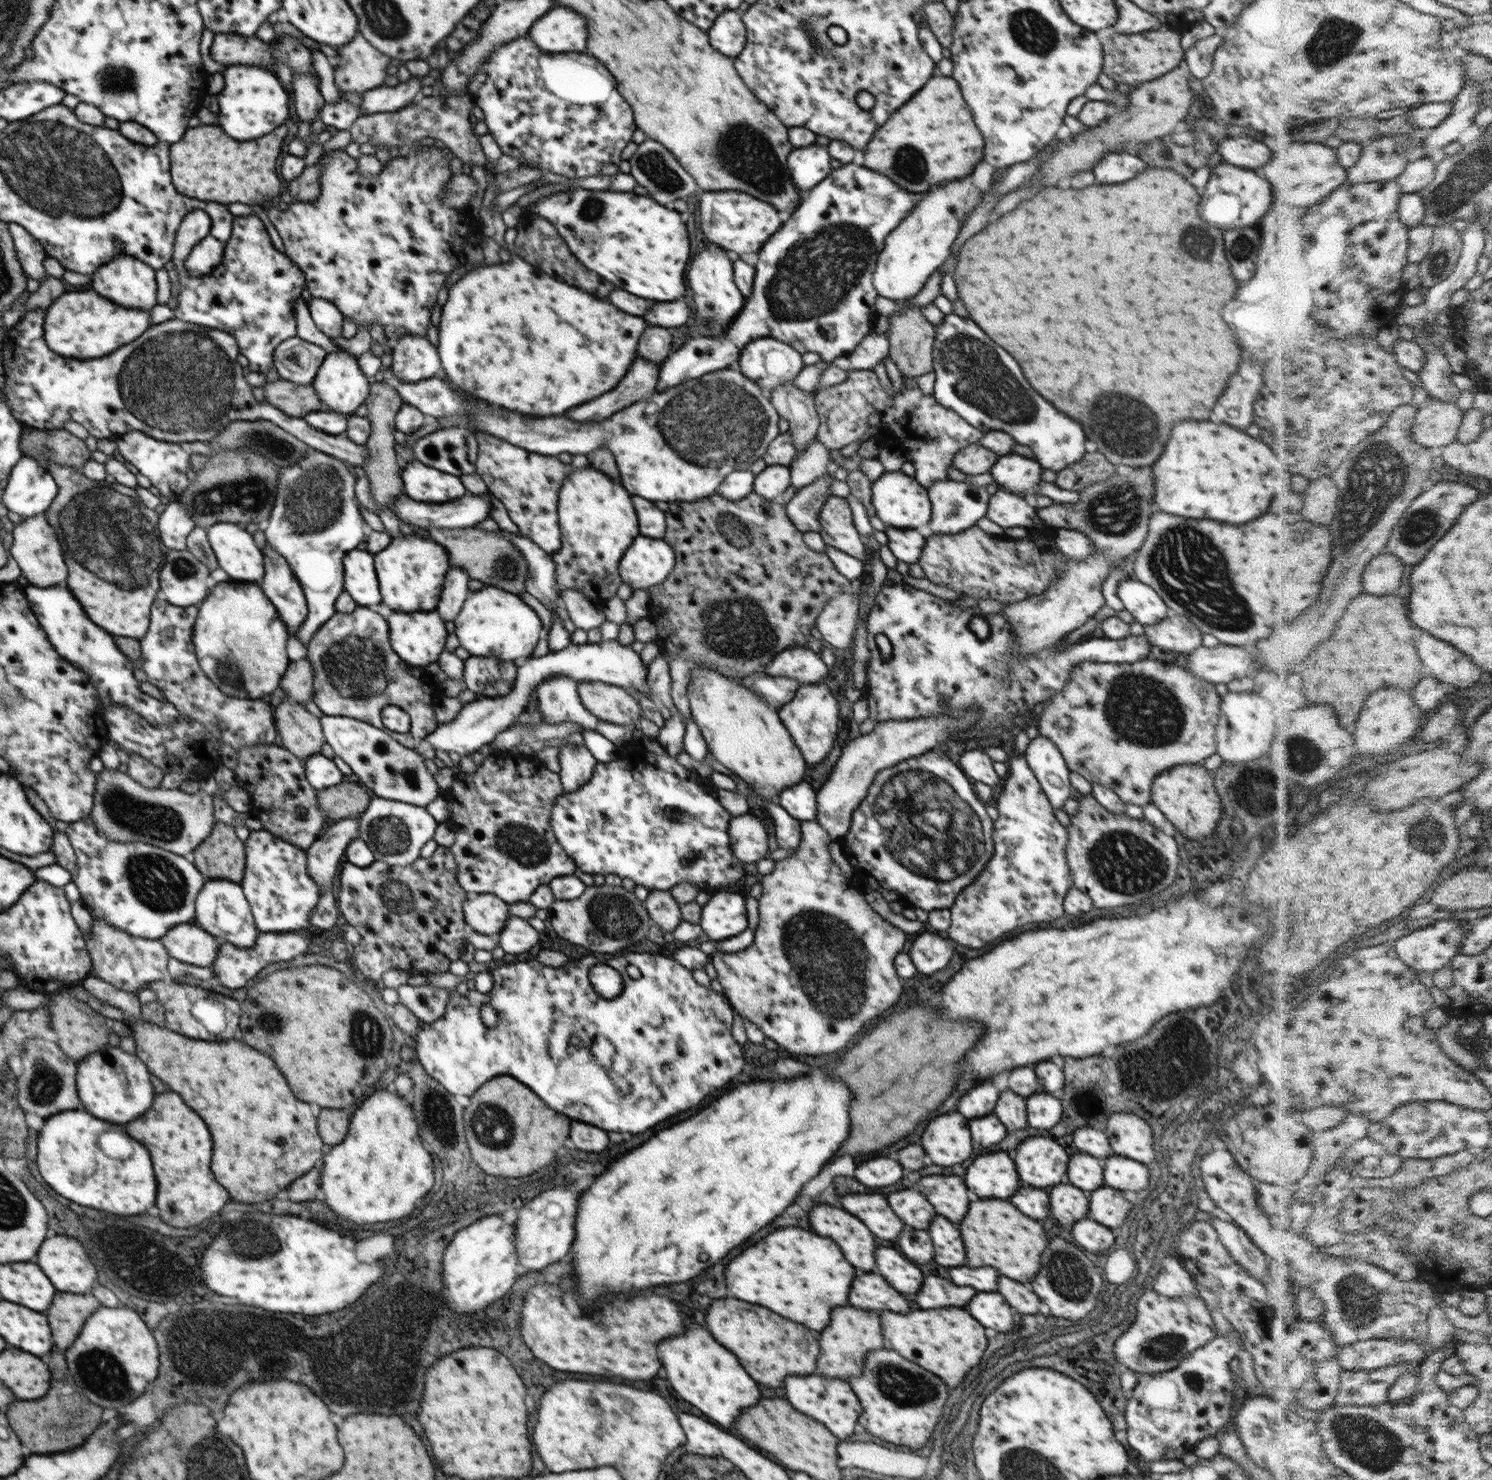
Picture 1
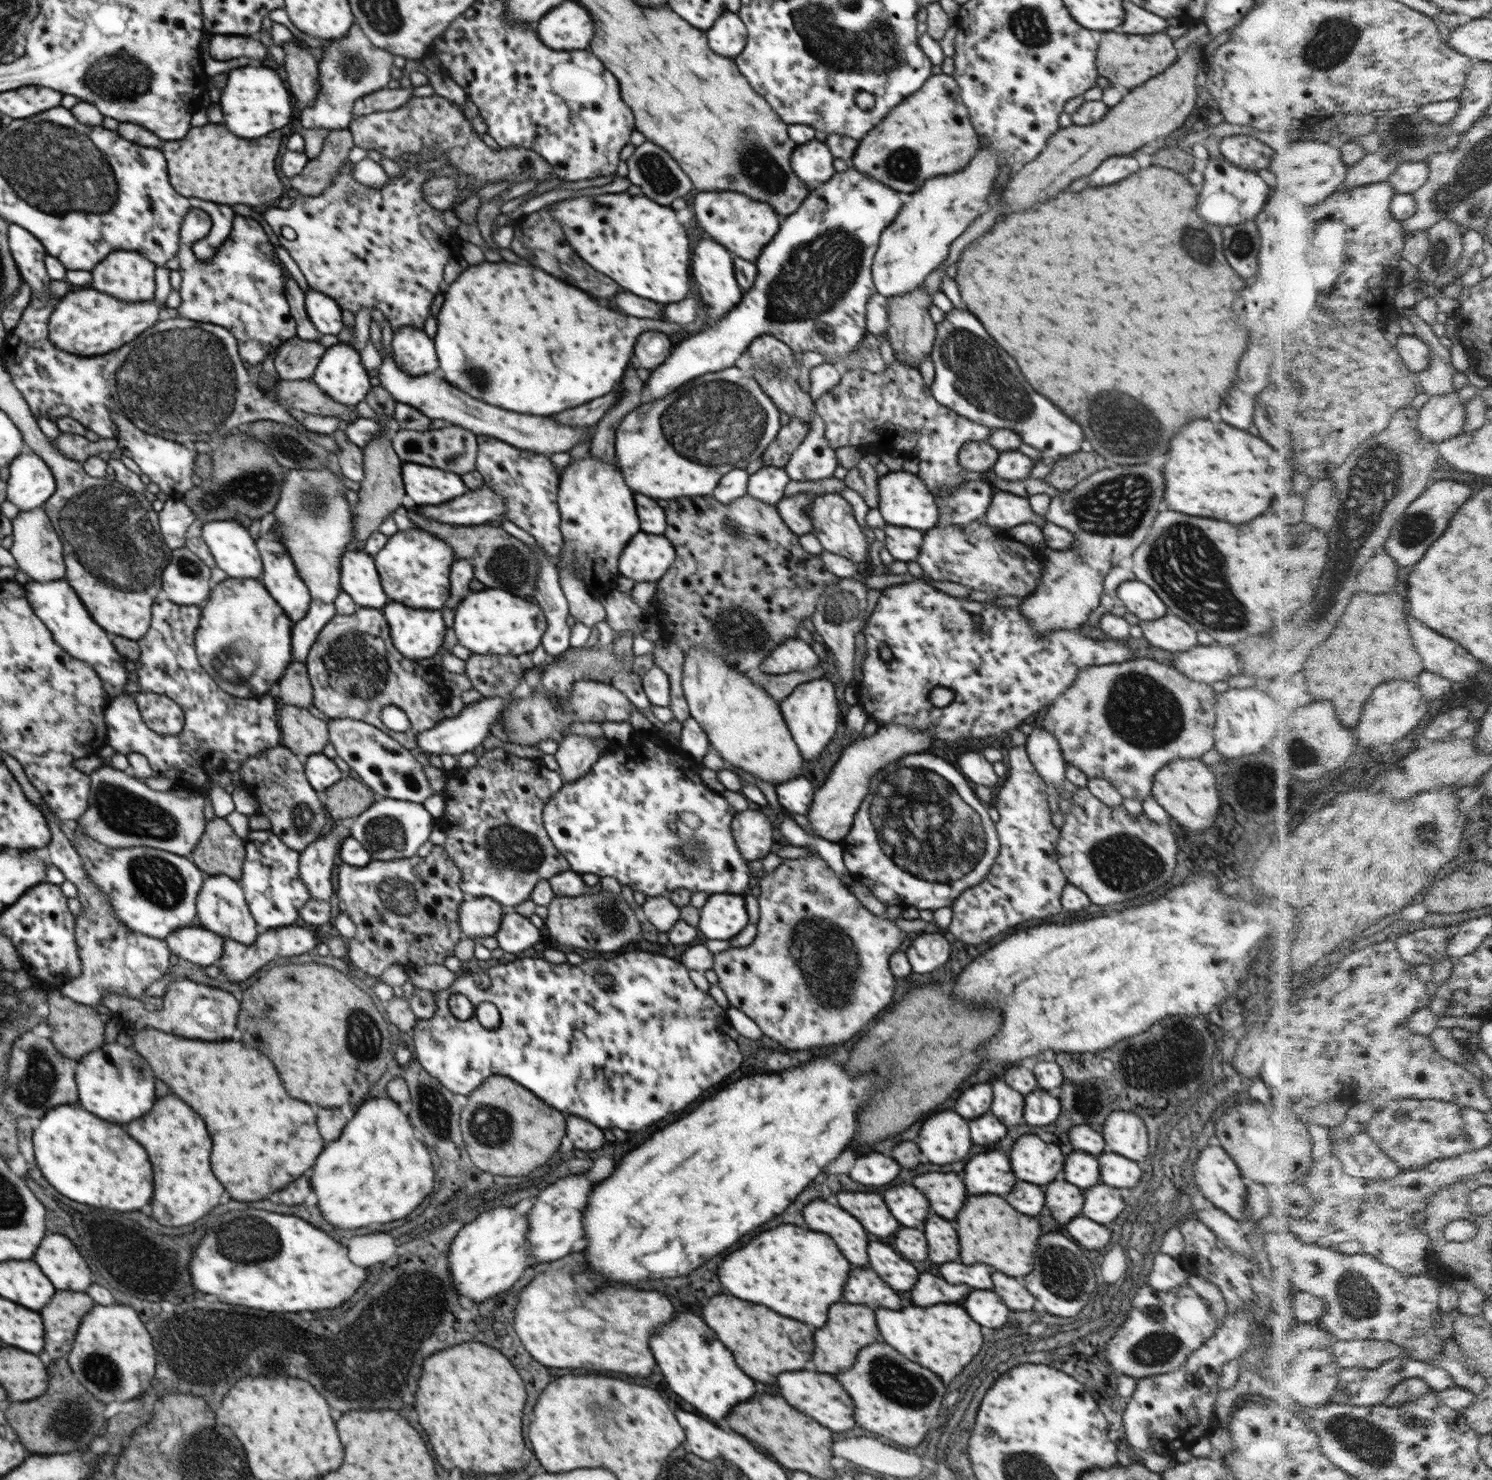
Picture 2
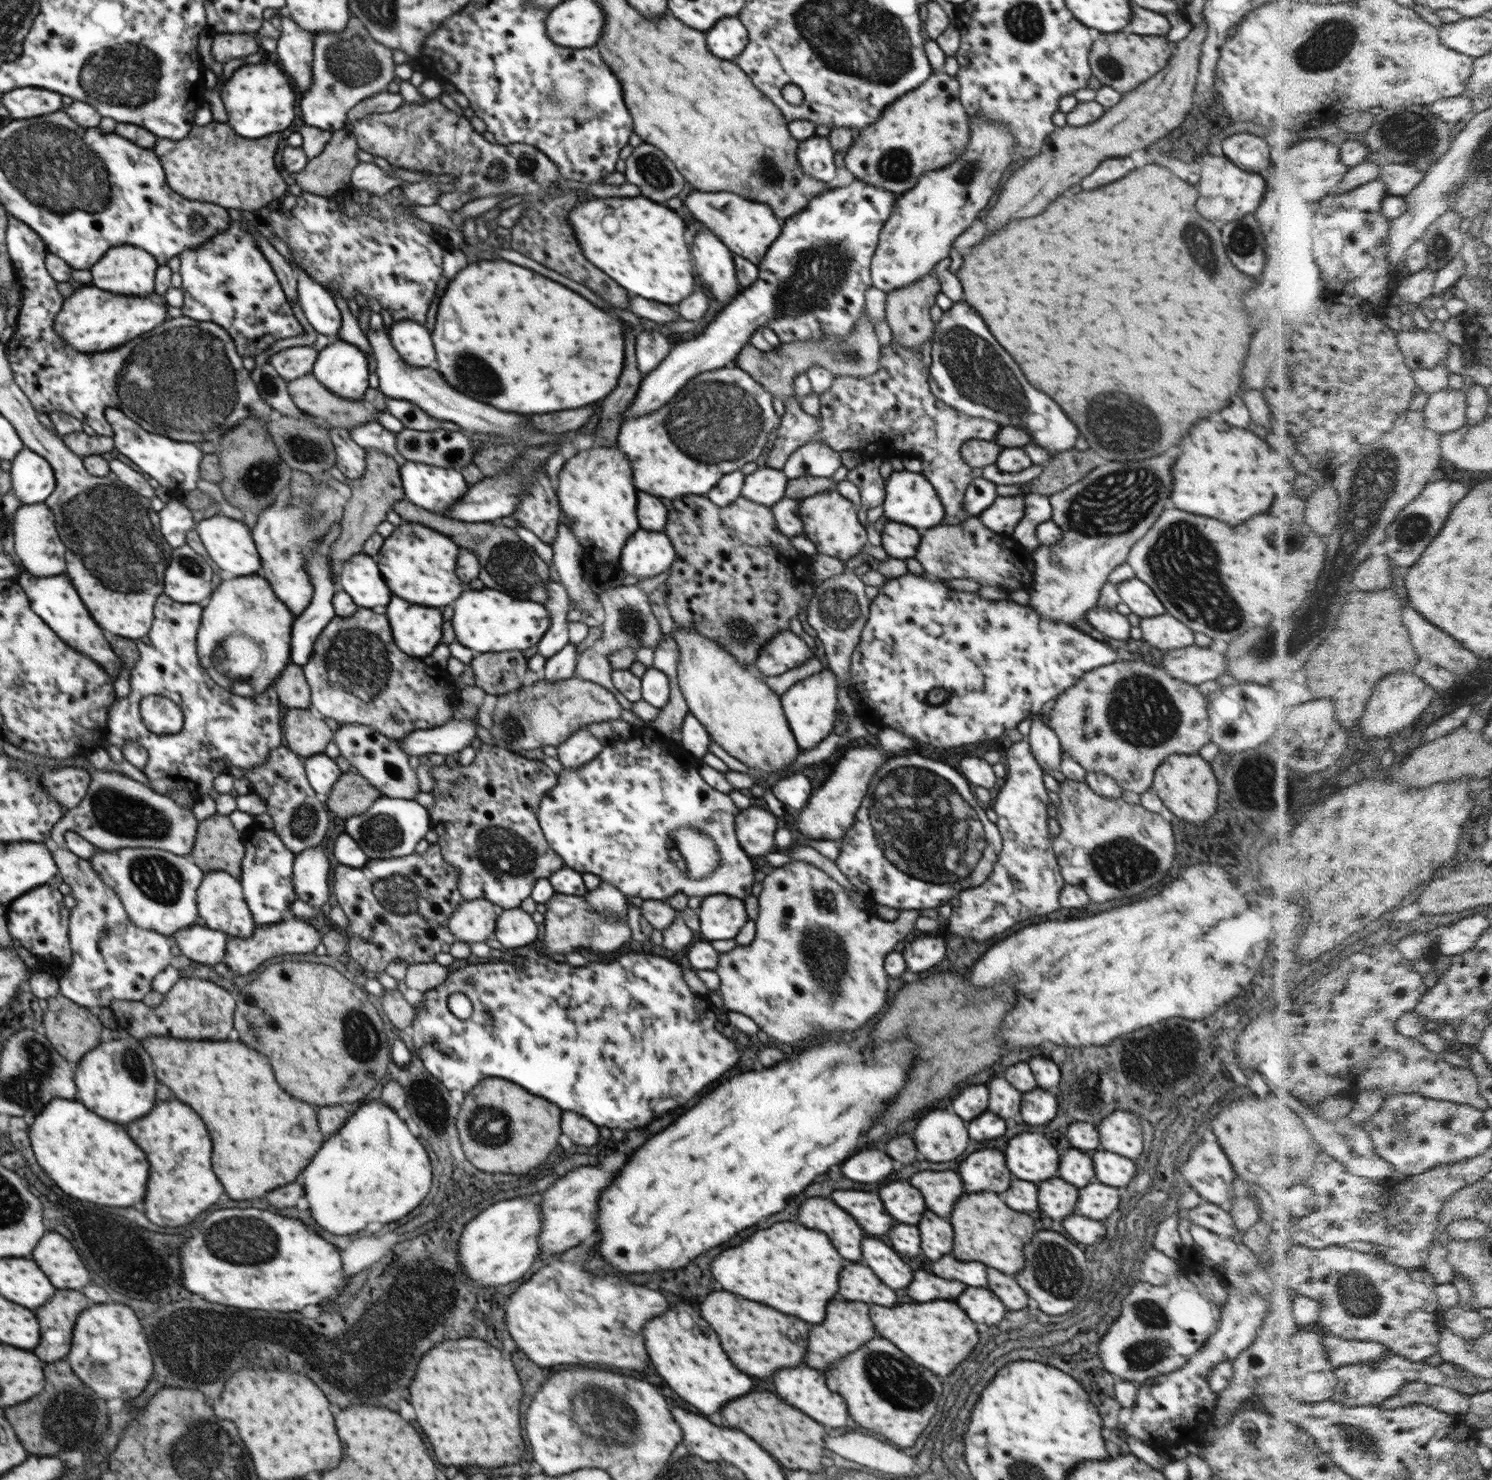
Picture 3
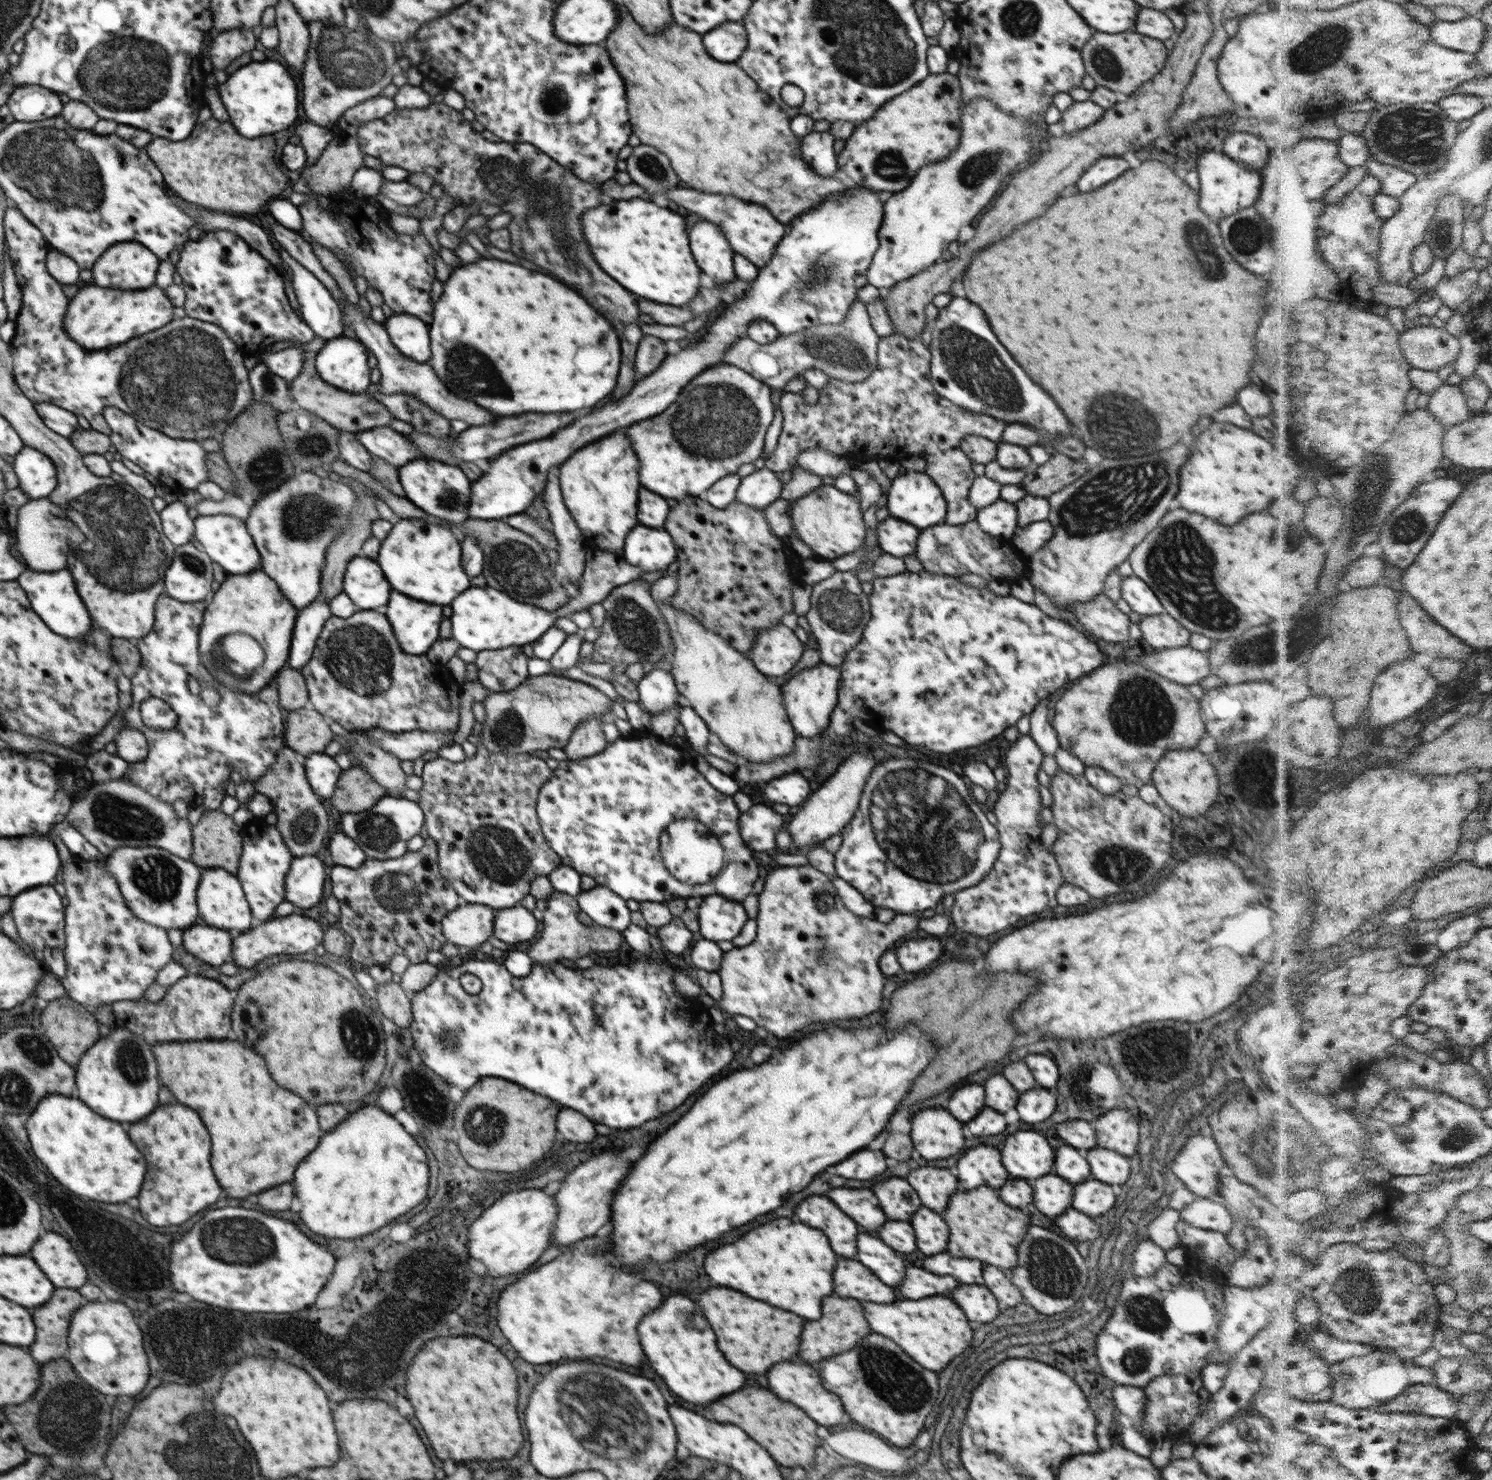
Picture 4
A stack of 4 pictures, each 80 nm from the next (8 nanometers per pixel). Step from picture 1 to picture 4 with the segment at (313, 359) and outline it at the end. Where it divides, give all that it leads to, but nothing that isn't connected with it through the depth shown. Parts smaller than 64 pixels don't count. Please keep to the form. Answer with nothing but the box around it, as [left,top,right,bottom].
[258,347,305,383]

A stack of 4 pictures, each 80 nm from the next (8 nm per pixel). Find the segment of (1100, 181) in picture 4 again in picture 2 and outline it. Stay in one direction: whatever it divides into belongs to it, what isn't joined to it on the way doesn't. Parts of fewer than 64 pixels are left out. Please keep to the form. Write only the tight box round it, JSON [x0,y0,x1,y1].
[1090,154,1138,186]

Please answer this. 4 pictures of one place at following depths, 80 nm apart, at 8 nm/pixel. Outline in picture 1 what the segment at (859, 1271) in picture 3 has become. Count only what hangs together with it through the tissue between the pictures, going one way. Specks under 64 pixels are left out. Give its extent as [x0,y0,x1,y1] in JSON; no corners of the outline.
[850,1274,908,1314]

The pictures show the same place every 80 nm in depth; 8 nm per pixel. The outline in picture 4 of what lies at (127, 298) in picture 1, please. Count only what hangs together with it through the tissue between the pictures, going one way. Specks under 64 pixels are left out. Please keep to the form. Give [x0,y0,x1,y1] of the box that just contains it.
[92,241,160,290]

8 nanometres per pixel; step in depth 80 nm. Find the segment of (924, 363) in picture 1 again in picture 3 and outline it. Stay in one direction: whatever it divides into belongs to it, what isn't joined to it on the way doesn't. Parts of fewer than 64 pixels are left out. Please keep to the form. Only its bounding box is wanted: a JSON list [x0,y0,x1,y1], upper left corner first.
[884,271,942,350]

